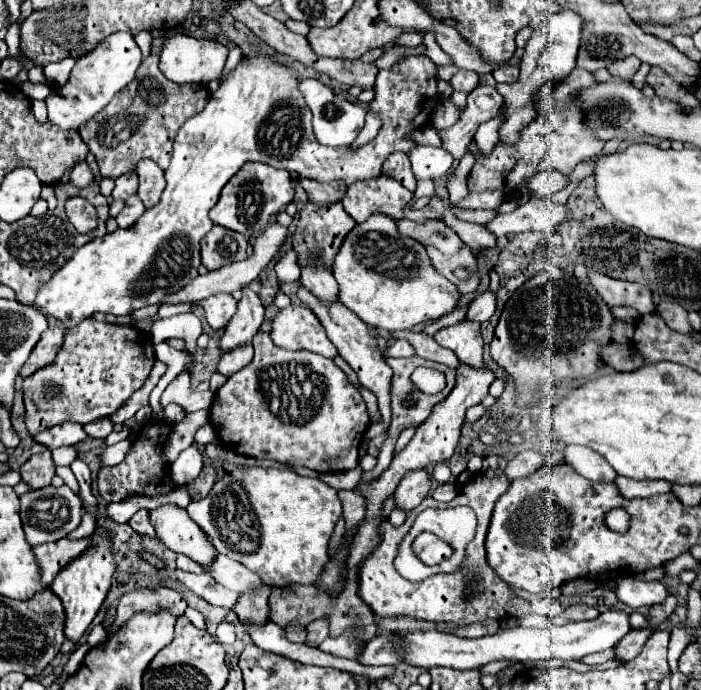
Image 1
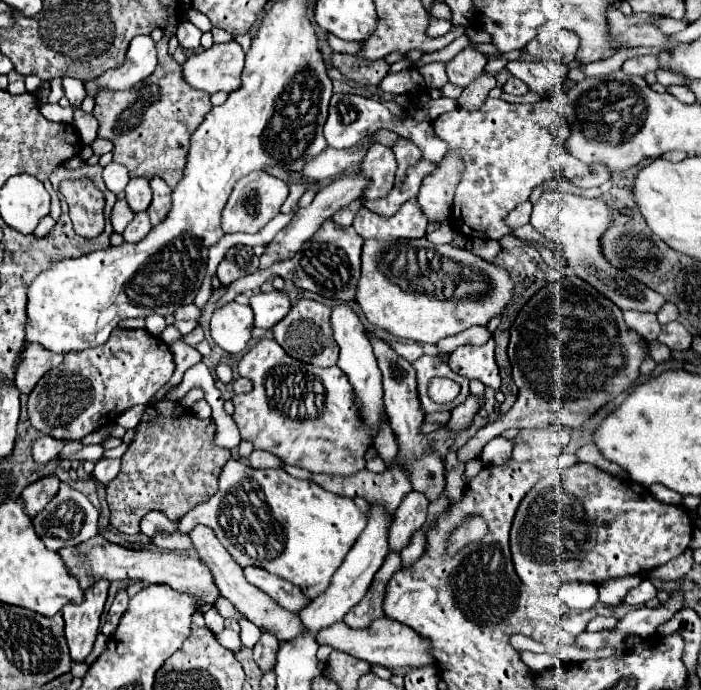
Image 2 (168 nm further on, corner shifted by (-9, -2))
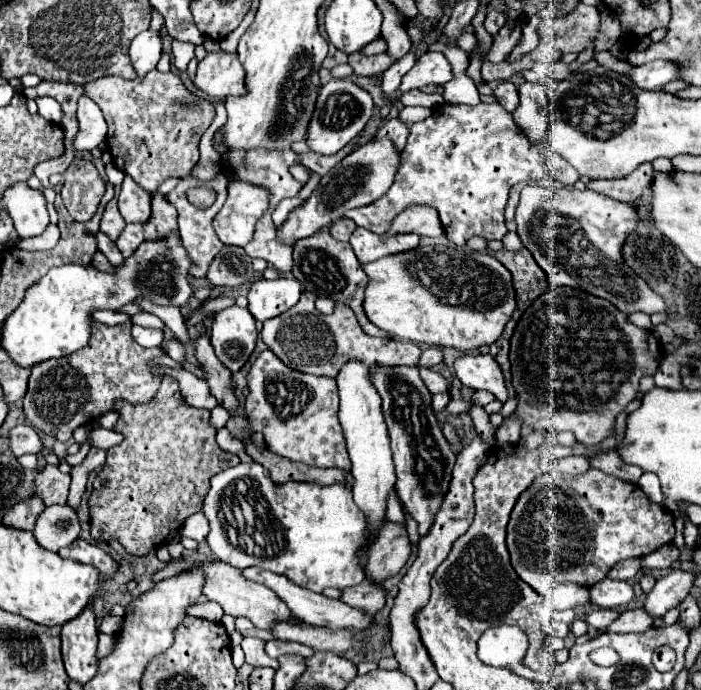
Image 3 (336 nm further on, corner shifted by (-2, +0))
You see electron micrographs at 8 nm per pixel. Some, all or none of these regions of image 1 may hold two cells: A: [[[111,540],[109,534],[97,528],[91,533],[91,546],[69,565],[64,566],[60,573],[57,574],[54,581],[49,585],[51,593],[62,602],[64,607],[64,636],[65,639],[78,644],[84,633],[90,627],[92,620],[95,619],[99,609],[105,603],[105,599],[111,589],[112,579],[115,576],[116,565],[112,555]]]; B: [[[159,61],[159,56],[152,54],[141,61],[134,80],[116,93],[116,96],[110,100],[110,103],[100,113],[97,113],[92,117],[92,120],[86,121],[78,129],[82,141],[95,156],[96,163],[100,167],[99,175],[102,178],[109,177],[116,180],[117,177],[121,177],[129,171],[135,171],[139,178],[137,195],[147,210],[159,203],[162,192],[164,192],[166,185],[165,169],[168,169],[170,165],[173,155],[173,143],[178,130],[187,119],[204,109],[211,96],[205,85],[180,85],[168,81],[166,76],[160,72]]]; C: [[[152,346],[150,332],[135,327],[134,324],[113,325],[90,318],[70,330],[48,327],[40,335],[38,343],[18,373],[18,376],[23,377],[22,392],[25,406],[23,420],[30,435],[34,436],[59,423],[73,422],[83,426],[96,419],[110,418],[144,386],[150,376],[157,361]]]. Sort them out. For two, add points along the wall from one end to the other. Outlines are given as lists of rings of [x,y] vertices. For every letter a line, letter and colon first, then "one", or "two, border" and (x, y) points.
A: one
B: two, border (135, 170), (135, 165), (143, 158), (151, 158), (164, 170)
C: two, border (65, 331), (62, 344), (53, 360), (23, 378)

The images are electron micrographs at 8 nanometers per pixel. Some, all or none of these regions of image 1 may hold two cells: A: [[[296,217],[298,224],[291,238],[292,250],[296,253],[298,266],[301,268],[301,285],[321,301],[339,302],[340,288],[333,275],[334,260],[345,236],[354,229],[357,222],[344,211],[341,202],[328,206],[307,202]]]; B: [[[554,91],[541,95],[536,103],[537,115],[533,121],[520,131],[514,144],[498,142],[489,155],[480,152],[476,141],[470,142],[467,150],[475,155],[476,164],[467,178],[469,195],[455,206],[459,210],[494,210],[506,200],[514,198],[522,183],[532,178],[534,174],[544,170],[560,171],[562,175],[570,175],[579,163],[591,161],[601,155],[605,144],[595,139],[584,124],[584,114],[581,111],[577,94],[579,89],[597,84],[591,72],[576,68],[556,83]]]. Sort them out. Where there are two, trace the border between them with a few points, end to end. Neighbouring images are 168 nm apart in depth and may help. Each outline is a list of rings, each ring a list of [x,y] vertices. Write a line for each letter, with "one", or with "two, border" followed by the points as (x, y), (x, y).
A: two, border (301, 268), (309, 264), (322, 265), (332, 272)
B: one

